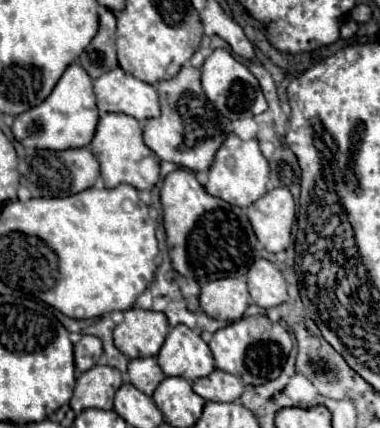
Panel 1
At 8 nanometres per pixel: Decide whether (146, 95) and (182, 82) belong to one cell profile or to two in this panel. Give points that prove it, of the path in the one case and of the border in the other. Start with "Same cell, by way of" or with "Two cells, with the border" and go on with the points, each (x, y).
Two cells, with the border (142, 122), (145, 122), (147, 119), (159, 116), (161, 112), (159, 105), (159, 94), (154, 85)

